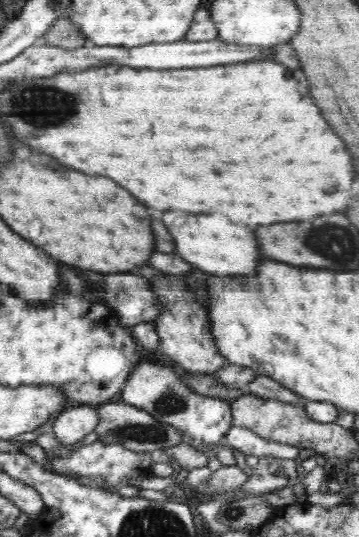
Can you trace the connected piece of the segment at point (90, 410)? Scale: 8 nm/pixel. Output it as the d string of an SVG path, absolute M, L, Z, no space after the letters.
M70 404L57 416L53 424L53 434L66 444L83 440L98 427L100 412L98 406Z

